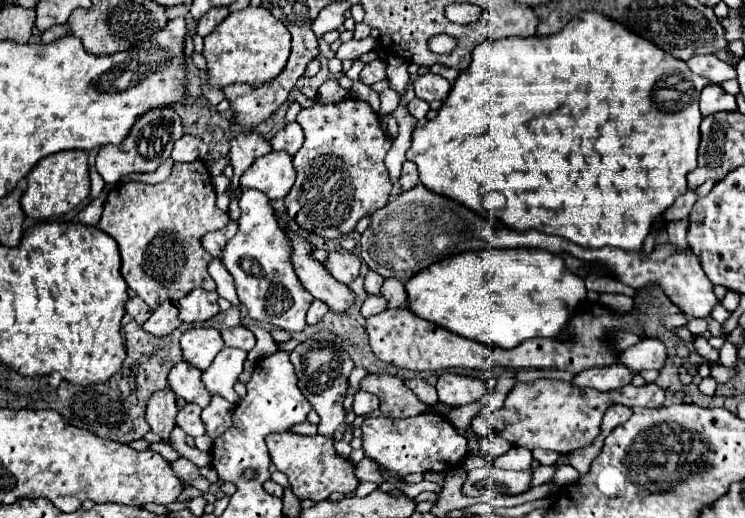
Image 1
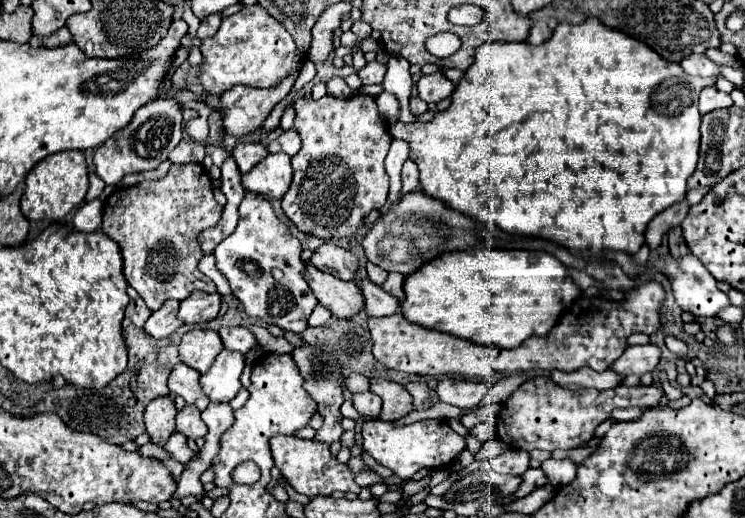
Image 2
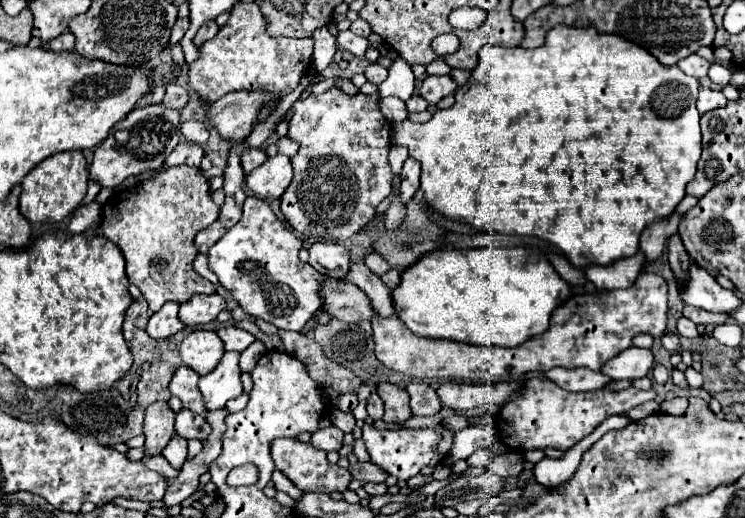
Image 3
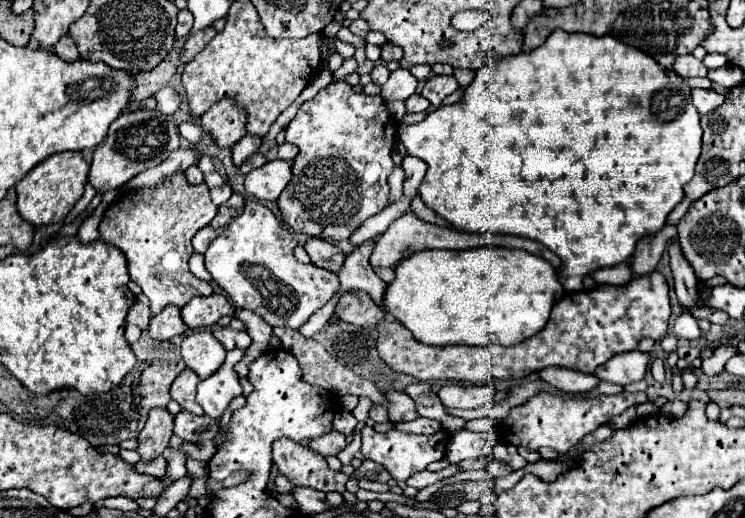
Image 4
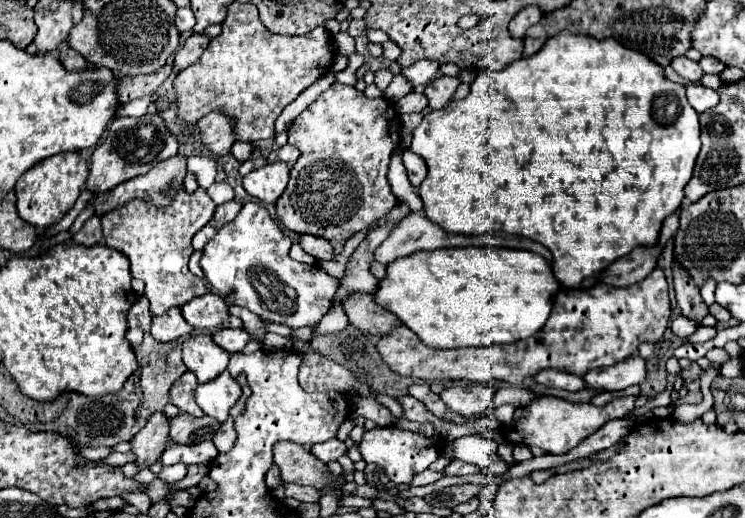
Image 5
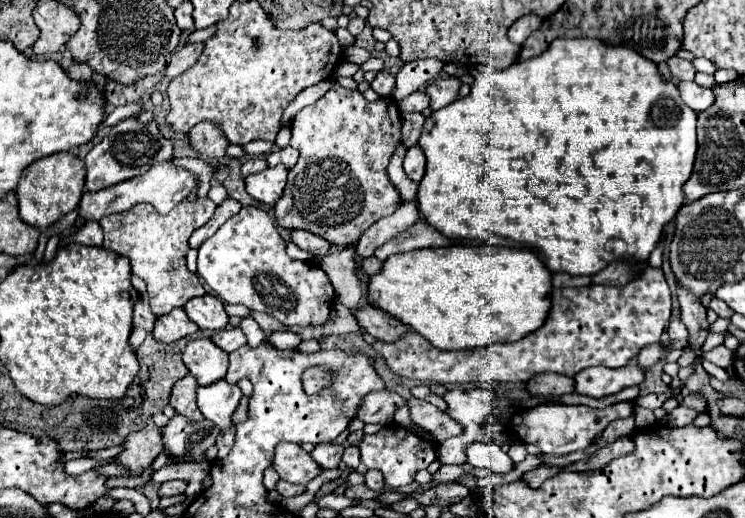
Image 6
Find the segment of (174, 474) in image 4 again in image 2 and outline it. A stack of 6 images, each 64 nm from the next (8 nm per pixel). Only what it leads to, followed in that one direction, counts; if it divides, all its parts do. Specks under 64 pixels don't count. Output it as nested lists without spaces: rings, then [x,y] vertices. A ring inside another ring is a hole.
[[[174,432],[174,434],[170,436],[170,440],[166,442],[164,448],[166,448],[166,450],[170,452],[170,456],[176,458],[178,462],[188,462],[188,460],[192,460],[198,453],[188,448],[188,444],[186,444],[186,436],[180,434],[180,432]]]

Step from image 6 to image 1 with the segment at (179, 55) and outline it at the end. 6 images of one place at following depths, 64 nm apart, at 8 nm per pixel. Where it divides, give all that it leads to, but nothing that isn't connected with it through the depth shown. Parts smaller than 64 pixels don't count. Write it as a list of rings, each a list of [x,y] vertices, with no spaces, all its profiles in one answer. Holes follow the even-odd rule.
[[[220,6],[220,8],[210,8],[200,20],[198,20],[198,34],[200,36],[206,36],[210,34],[226,16],[230,14],[230,10],[226,6]]]

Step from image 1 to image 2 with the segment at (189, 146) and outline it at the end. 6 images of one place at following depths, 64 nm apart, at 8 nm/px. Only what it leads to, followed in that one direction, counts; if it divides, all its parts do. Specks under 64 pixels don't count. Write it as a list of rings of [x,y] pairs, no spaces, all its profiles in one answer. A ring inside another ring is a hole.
[[[182,138],[178,146],[170,152],[170,162],[202,162],[204,160],[204,144],[192,138]]]

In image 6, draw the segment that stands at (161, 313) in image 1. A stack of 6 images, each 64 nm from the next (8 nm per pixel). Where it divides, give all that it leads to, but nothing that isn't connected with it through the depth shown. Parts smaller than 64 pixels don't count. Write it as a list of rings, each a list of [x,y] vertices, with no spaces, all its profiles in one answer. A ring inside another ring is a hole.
[[[174,308],[170,314],[166,316],[158,316],[152,336],[158,342],[176,342],[180,338],[186,338],[190,334],[194,334],[198,330],[198,326],[194,326],[194,322],[190,322],[190,318],[184,314],[182,308]]]

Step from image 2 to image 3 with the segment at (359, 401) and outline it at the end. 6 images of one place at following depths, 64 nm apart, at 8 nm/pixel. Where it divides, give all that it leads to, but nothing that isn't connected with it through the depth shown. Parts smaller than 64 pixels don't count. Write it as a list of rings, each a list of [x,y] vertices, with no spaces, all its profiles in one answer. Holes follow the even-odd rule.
[[[372,392],[370,398],[366,400],[366,410],[368,410],[368,416],[370,416],[372,420],[380,420],[380,418],[382,418],[384,408],[382,408],[382,400],[380,400],[380,396],[378,396],[376,392]]]

